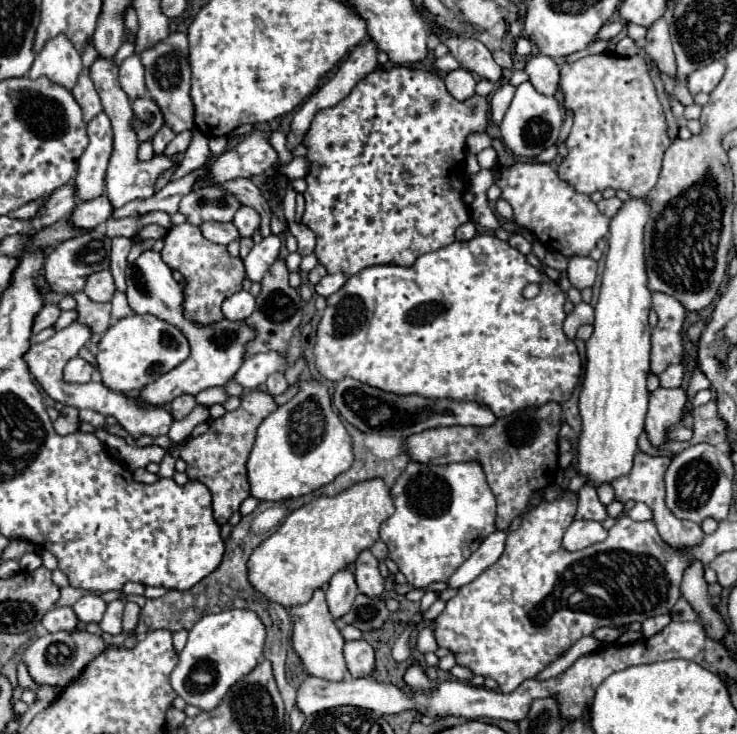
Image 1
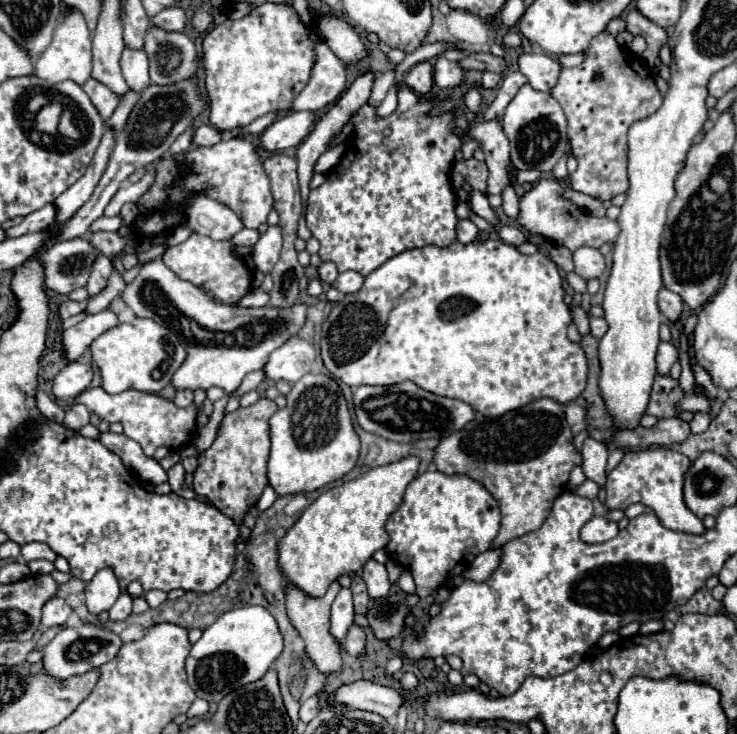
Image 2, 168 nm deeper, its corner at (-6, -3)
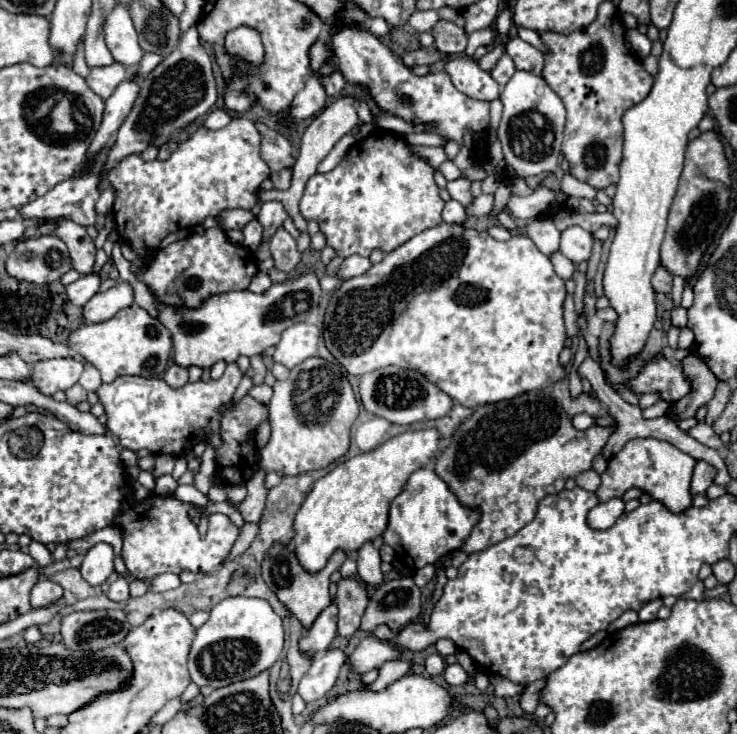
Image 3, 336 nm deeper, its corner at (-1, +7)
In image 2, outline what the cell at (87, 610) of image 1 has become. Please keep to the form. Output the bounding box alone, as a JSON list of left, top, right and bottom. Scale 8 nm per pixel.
[85,568,121,614]

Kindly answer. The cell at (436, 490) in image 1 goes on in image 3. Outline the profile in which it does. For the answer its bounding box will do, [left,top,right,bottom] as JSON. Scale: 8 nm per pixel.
[382,468,480,570]

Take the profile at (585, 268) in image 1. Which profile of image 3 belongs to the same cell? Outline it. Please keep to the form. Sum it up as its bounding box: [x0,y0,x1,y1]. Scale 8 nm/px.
[560,226,594,264]

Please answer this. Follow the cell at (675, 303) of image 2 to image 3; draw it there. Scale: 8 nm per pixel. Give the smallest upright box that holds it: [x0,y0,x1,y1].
[652,266,672,294]

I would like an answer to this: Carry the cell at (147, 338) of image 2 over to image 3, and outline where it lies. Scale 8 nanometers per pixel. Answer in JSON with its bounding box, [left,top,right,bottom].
[70,304,172,382]

